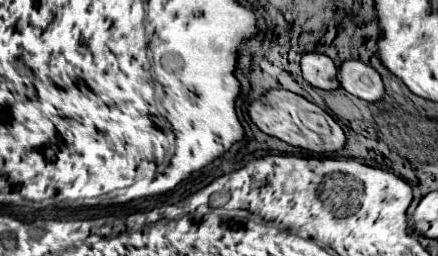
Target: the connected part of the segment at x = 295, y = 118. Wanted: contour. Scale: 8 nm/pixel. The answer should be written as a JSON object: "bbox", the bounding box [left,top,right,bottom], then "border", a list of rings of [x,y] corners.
{"bbox":[249,89,347,153],"border":[[[271,89],[271,91],[267,91],[261,99],[253,101],[253,103],[249,105],[249,117],[251,117],[251,121],[253,121],[263,133],[273,135],[273,137],[277,137],[277,139],[281,139],[281,141],[285,141],[285,143],[289,143],[289,145],[293,145],[293,147],[301,147],[301,149],[307,149],[307,151],[311,151],[311,153],[335,153],[335,151],[339,151],[339,149],[345,147],[347,137],[345,137],[341,125],[339,125],[331,115],[325,115],[325,121],[329,123],[331,133],[321,135],[321,133],[311,131],[311,129],[301,121],[301,117],[299,117],[301,111],[323,113],[323,109],[317,107],[315,103],[307,101],[305,97],[301,97],[301,95],[297,95],[297,93],[285,91],[285,89]]]}

